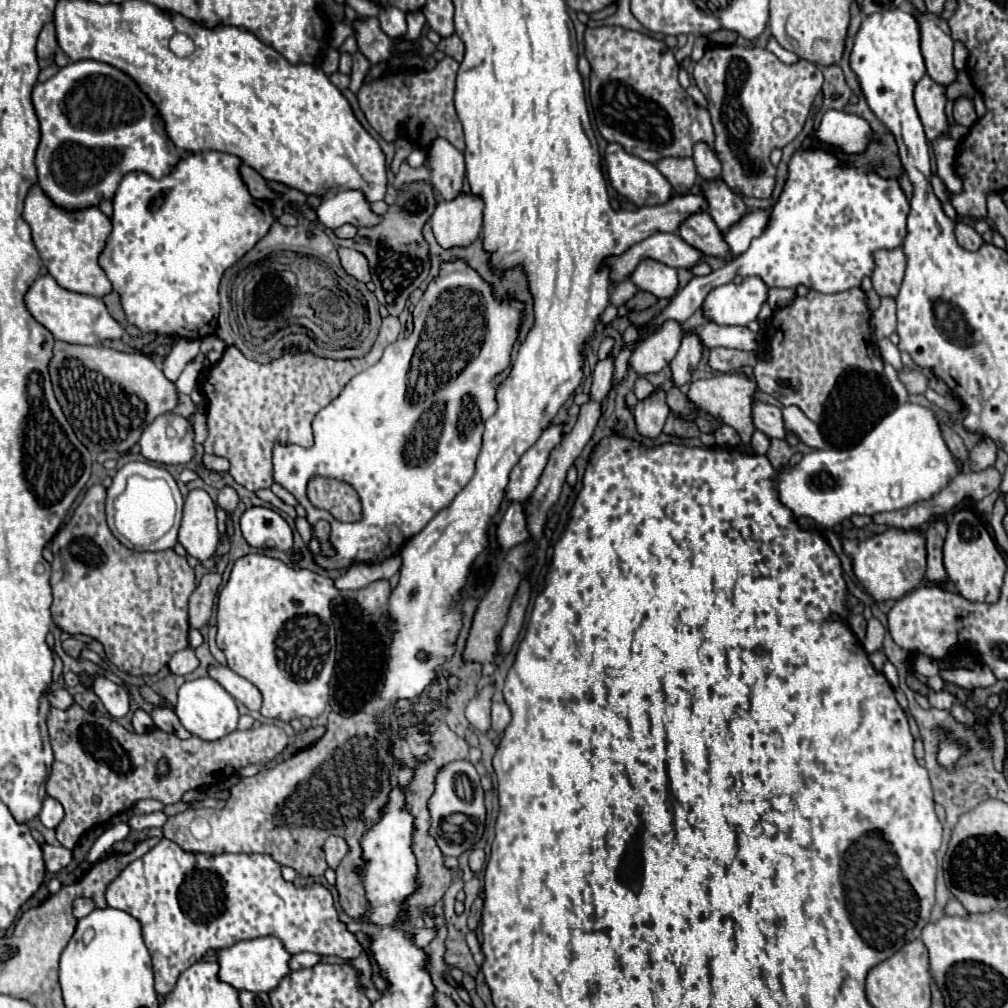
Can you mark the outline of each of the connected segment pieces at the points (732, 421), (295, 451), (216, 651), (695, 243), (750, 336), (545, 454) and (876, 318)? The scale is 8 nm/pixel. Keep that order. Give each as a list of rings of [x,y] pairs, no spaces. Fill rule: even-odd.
[[[721,373],[707,381],[693,381],[687,397],[699,407],[699,411],[707,411],[713,417],[731,425],[741,435],[743,445],[751,445],[751,431],[753,431],[751,405],[755,401],[755,391],[757,383],[753,377],[747,377],[745,373]]]
[[[457,259],[457,261],[441,261],[441,265],[439,265],[439,275],[437,275],[437,277],[435,277],[435,279],[433,279],[433,281],[431,281],[431,283],[429,283],[429,287],[427,287],[427,288],[426,288],[426,290],[425,290],[425,291],[424,291],[424,293],[423,293],[423,297],[421,297],[421,299],[419,299],[419,303],[417,303],[417,305],[415,305],[415,309],[413,309],[413,321],[415,321],[415,329],[413,329],[413,333],[411,333],[411,335],[409,335],[409,337],[407,337],[407,339],[399,339],[399,341],[395,341],[395,343],[391,343],[391,345],[389,345],[389,347],[387,347],[387,349],[385,349],[385,353],[383,353],[383,357],[381,357],[381,361],[379,361],[379,363],[375,363],[375,365],[373,365],[373,367],[369,367],[369,369],[365,369],[365,371],[361,371],[361,373],[359,373],[359,375],[355,375],[355,377],[353,377],[353,379],[351,379],[351,381],[349,381],[349,383],[347,383],[347,385],[345,385],[345,389],[343,389],[343,391],[341,391],[341,395],[339,395],[339,397],[337,397],[337,399],[333,399],[333,401],[331,401],[331,403],[329,403],[329,405],[327,405],[327,407],[325,407],[325,409],[321,409],[321,411],[319,411],[319,413],[317,413],[317,417],[315,417],[315,421],[313,421],[313,435],[315,435],[315,445],[313,445],[313,447],[309,447],[309,449],[303,449],[303,447],[299,447],[299,445],[289,445],[289,447],[285,447],[285,445],[279,445],[279,443],[277,443],[277,445],[275,445],[275,449],[273,449],[273,467],[275,467],[275,477],[273,477],[273,479],[275,479],[275,481],[277,481],[277,483],[281,483],[281,485],[283,485],[283,487],[285,487],[285,489],[287,489],[287,491],[291,491],[291,493],[293,493],[293,495],[295,495],[295,497],[297,497],[297,501],[299,501],[299,503],[301,503],[301,505],[303,505],[303,507],[305,507],[305,509],[307,509],[307,521],[309,521],[309,523],[311,523],[311,525],[313,525],[313,523],[317,523],[317,521],[319,521],[319,519],[325,519],[325,521],[329,521],[329,525],[331,525],[331,543],[333,543],[333,547],[335,547],[335,549],[337,549],[337,555],[335,555],[335,557],[333,557],[333,559],[325,559],[325,557],[321,557],[321,555],[319,555],[319,541],[317,541],[317,539],[311,539],[311,543],[309,543],[309,551],[311,551],[311,553],[313,553],[313,557],[315,557],[315,561],[317,561],[317,563],[319,563],[319,565],[321,565],[321,567],[325,567],[325,569],[341,569],[341,567],[349,567],[349,565],[351,565],[351,563],[381,563],[381,561],[383,561],[383,559],[387,559],[387,557],[393,557],[393,555],[395,555],[395,553],[399,553],[399,551],[401,551],[401,547],[403,547],[403,543],[405,543],[405,541],[407,541],[407,539],[411,539],[411,537],[413,537],[413,535],[415,535],[415,533],[419,533],[419,531],[421,531],[421,529],[423,529],[423,527],[425,527],[425,525],[427,525],[427,523],[429,523],[429,521],[431,521],[431,519],[433,519],[433,517],[435,517],[435,515],[437,515],[437,513],[439,513],[439,511],[441,511],[441,509],[445,509],[445,507],[447,507],[447,505],[449,505],[449,503],[451,503],[451,501],[453,501],[453,497],[455,497],[455,495],[457,495],[457,493],[459,493],[459,491],[461,491],[461,489],[463,489],[463,487],[465,487],[465,485],[467,485],[467,483],[469,483],[469,479],[471,479],[471,477],[473,477],[473,471],[475,471],[475,459],[477,459],[477,455],[479,455],[479,447],[481,447],[481,435],[483,435],[483,425],[485,425],[485,421],[487,421],[487,419],[489,419],[489,417],[491,417],[491,415],[493,415],[493,413],[495,413],[495,411],[497,411],[497,401],[495,401],[495,391],[497,391],[497,389],[495,389],[495,385],[493,385],[493,379],[495,379],[495,377],[497,377],[497,375],[499,375],[499,373],[501,373],[501,371],[505,371],[505,369],[507,369],[507,367],[509,367],[509,361],[511,361],[511,351],[513,351],[513,345],[515,345],[515,341],[517,341],[517,337],[519,337],[519,325],[521,325],[521,317],[523,317],[523,315],[525,315],[525,305],[523,305],[523,303],[521,303],[521,301],[517,301],[517,299],[509,299],[509,301],[499,301],[499,299],[497,299],[497,297],[495,297],[495,295],[493,295],[493,287],[491,287],[491,285],[489,285],[489,283],[487,283],[487,281],[483,281],[483,277],[481,277],[481,275],[479,275],[479,273],[477,273],[477,271],[475,271],[475,269],[473,269],[473,267],[469,267],[469,263],[467,263],[467,261],[465,261],[465,259]],[[415,355],[419,355],[419,359],[421,359],[421,371],[419,371],[419,369],[417,369],[417,365],[415,365],[415,361],[413,361],[413,359],[415,359]],[[313,475],[325,475],[325,477],[333,477],[333,479],[339,479],[339,481],[345,481],[345,483],[349,483],[349,485],[353,485],[353,487],[355,487],[355,489],[357,489],[357,493],[359,493],[359,497],[361,497],[361,503],[363,503],[363,519],[361,519],[361,521],[357,521],[357,523],[349,523],[349,525],[345,525],[345,523],[341,523],[341,521],[337,521],[337,519],[335,519],[335,517],[333,517],[333,515],[331,515],[331,513],[327,513],[327,511],[319,511],[319,509],[315,509],[315,507],[313,507],[313,505],[311,505],[311,501],[309,501],[309,499],[307,499],[307,493],[305,493],[305,489],[307,489],[307,481],[309,481],[309,479],[311,479],[311,477],[313,477]]]
[[[210,627],[208,631],[208,646],[211,654],[215,659],[217,659],[218,663],[221,663],[221,665],[227,665],[227,661],[225,661],[225,655],[223,651],[220,651],[219,647],[217,647],[216,642],[216,633],[217,628],[216,627]]]
[[[695,213],[691,215],[679,229],[679,235],[697,251],[707,257],[727,259],[731,261],[733,255],[727,251],[727,243],[723,243],[723,233],[715,227],[715,221],[709,213]]]
[[[707,323],[693,331],[699,335],[701,343],[707,349],[711,347],[727,347],[741,351],[759,349],[759,335],[753,333],[749,327],[719,327],[719,323]]]
[[[549,425],[543,435],[525,451],[519,463],[511,471],[511,479],[507,483],[507,501],[525,501],[539,483],[539,477],[547,465],[551,449],[561,441],[563,425]]]
[[[891,297],[881,299],[881,307],[877,311],[873,311],[871,325],[873,325],[875,339],[885,339],[885,337],[889,337],[895,331],[895,327],[897,327],[895,299],[891,299]]]

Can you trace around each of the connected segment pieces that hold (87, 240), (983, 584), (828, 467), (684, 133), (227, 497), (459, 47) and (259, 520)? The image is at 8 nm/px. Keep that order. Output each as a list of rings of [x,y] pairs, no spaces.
[[[37,183],[31,185],[25,197],[23,219],[31,227],[33,243],[41,255],[43,265],[49,269],[51,277],[65,289],[75,293],[85,293],[93,297],[103,297],[111,293],[111,281],[105,271],[99,267],[97,257],[105,247],[105,241],[111,233],[111,221],[97,207],[67,211],[51,203],[51,199],[41,191]]]
[[[963,509],[963,511],[953,513],[945,547],[943,547],[943,561],[945,561],[945,569],[951,583],[955,585],[957,593],[963,595],[967,601],[995,603],[999,599],[1003,575],[1007,567],[1001,553],[997,551],[997,545],[987,533],[985,525],[979,521],[979,517],[973,511]]]
[[[903,403],[899,407],[895,407],[889,415],[885,415],[873,429],[871,433],[867,433],[859,445],[851,447],[851,449],[837,449],[829,447],[821,450],[813,450],[811,453],[807,453],[799,465],[795,467],[785,467],[783,471],[779,471],[777,475],[777,489],[779,489],[779,497],[781,501],[793,511],[795,517],[811,517],[819,527],[825,527],[825,529],[831,529],[833,525],[841,523],[843,519],[851,517],[853,513],[857,515],[875,515],[875,513],[881,513],[881,511],[893,511],[893,509],[903,509],[903,507],[909,507],[909,505],[915,505],[919,501],[929,501],[933,495],[937,495],[941,489],[945,489],[949,485],[949,481],[959,473],[957,469],[957,461],[953,457],[953,453],[949,451],[943,435],[941,435],[941,429],[939,429],[939,417],[937,413],[931,409],[931,407],[923,407],[923,405],[917,405],[917,403]]]
[[[587,27],[583,39],[585,57],[591,65],[593,115],[607,143],[619,143],[629,155],[653,165],[665,157],[691,157],[693,145],[699,141],[709,147],[715,143],[707,109],[687,97],[679,85],[679,63],[663,41],[623,27]]]
[[[225,485],[225,487],[219,491],[217,507],[225,509],[227,513],[233,513],[233,511],[235,511],[235,507],[237,507],[237,503],[239,503],[239,495],[237,495],[237,491],[235,491],[233,487]]]
[[[451,35],[451,37],[447,37],[447,39],[441,39],[439,45],[437,45],[437,49],[441,49],[445,55],[453,57],[455,61],[461,61],[465,47],[463,47],[463,41],[461,41],[457,35]]]
[[[251,507],[241,517],[243,537],[251,547],[277,549],[289,553],[293,547],[293,531],[289,523],[273,509]]]

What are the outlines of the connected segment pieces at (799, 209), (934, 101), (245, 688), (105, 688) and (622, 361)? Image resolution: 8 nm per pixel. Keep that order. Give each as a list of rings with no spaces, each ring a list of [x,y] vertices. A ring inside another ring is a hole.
[[[823,145],[797,149],[789,161],[789,175],[783,193],[777,199],[777,203],[771,207],[769,221],[763,235],[755,237],[749,249],[743,255],[737,255],[731,263],[711,271],[705,277],[693,277],[687,283],[687,287],[681,289],[665,307],[665,311],[655,319],[655,327],[667,319],[675,319],[683,323],[703,305],[703,299],[711,289],[733,281],[735,275],[741,277],[757,275],[769,287],[795,289],[797,285],[805,285],[807,289],[815,289],[819,293],[841,293],[859,287],[863,277],[871,277],[875,269],[875,261],[873,261],[875,251],[897,249],[903,245],[903,239],[907,237],[907,223],[905,223],[907,213],[909,213],[909,201],[897,179],[883,179],[875,171],[863,171],[857,167],[841,165],[839,157]]]
[[[925,75],[917,85],[915,85],[915,107],[919,113],[919,119],[925,127],[925,135],[929,141],[939,137],[941,133],[949,131],[953,139],[963,139],[967,135],[967,127],[963,125],[951,125],[947,127],[945,119],[945,87],[935,83],[929,75]]]
[[[221,665],[209,667],[209,675],[215,677],[237,701],[245,703],[249,709],[251,709],[251,705],[261,705],[259,689],[253,683],[249,683],[247,679],[233,673],[229,667],[221,667]]]
[[[97,673],[95,681],[93,681],[93,691],[101,699],[105,709],[111,713],[111,717],[119,719],[119,717],[127,715],[127,711],[129,711],[129,695],[121,685],[117,685],[111,679],[107,679],[105,675]]]
[[[621,349],[618,357],[615,360],[615,371],[613,374],[612,389],[621,381],[627,373],[628,360],[631,356],[631,350]]]

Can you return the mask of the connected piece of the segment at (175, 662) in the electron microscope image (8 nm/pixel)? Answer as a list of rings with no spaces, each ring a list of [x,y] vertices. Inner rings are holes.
[[[193,649],[177,651],[169,661],[169,671],[173,675],[187,675],[187,673],[193,673],[197,667],[199,667],[199,659],[195,657]]]

